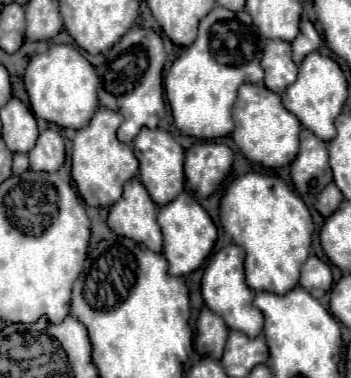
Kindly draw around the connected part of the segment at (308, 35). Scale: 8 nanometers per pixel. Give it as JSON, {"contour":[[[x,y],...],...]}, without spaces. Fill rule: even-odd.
{"contour":[[[304,19],[300,23],[298,37],[292,41],[292,57],[294,57],[294,61],[300,63],[308,53],[316,51],[318,45],[320,45],[320,41],[322,41],[322,37],[316,31],[316,27],[308,19]]]}

